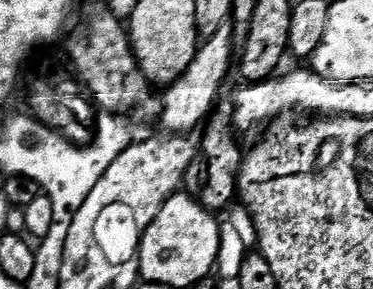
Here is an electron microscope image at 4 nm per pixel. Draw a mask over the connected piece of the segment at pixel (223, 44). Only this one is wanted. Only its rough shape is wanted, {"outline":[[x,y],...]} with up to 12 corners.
{"outline":[[231,25],[162,94],[158,119],[184,136],[211,115],[234,60]]}

